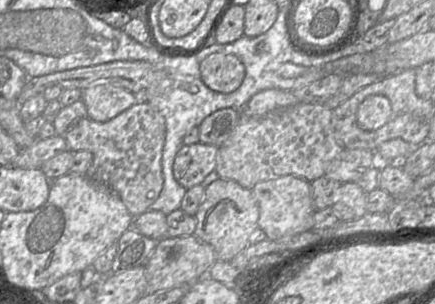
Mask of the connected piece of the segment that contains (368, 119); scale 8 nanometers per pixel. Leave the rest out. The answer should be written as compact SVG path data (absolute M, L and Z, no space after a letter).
M369 95L358 106L358 126L365 131L383 127L391 115L391 103L384 95Z

